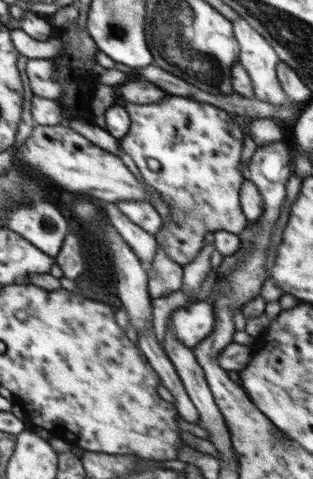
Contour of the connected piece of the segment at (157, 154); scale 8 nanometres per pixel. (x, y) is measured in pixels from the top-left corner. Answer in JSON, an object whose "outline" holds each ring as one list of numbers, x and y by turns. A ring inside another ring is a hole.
{"outline":[[169,94,159,103,126,103,125,108,131,124,129,132,119,140,119,144,139,168,144,182,162,194,162,198,171,206,169,220,154,235,156,244,163,247,167,256,183,267,193,262,204,248,203,239,207,233,217,230,241,233,248,226,249,220,240,205,240,190,244,181,240,162,244,136,239,127,239,118,208,103],[149,160,157,160,159,170,151,170]]}

